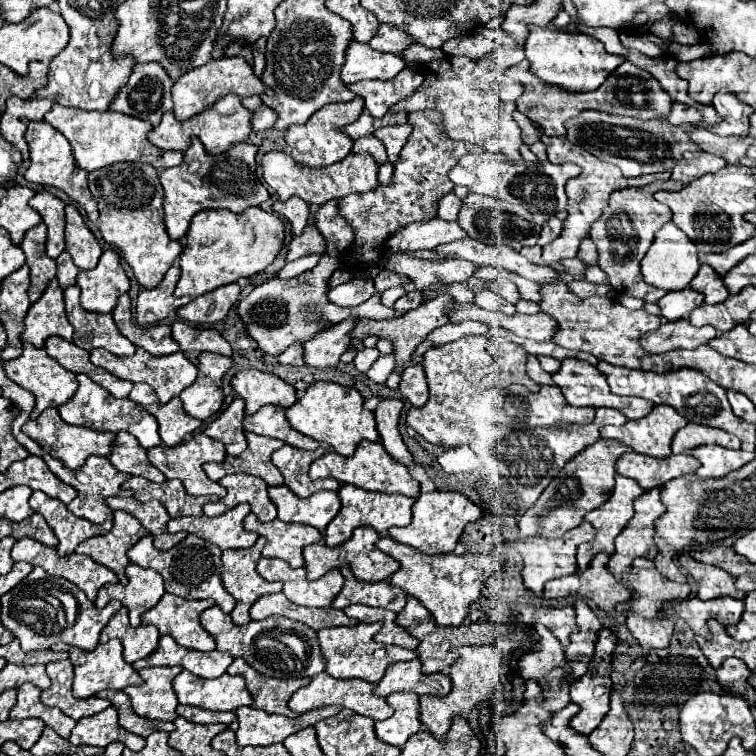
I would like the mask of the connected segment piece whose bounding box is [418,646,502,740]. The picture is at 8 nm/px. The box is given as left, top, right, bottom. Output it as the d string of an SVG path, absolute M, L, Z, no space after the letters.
M458 646L452 648L452 652L458 654L456 662L450 666L450 680L452 690L446 696L420 696L420 722L436 736L444 738L452 716L466 716L476 704L488 700L490 696L498 694L500 690L500 668L502 668L502 656L494 646Z

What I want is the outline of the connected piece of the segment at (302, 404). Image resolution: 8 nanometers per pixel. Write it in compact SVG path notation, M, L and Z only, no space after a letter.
M314 382L306 394L286 410L286 416L294 430L332 446L342 456L352 456L362 440L380 440L376 430L376 416L362 404L364 398L354 388L346 388L334 382Z

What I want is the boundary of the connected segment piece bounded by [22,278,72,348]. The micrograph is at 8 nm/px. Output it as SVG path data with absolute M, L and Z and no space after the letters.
M56 278L48 282L40 300L36 300L26 312L22 330L22 340L34 344L36 348L42 348L50 336L72 340L72 326L66 318L64 296Z

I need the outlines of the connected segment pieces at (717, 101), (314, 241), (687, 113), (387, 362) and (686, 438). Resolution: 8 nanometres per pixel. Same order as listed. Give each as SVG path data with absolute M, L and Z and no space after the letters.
M720 90L716 92L712 104L716 108L716 112L720 114L722 122L712 126L710 130L718 136L748 136L750 130L750 114L754 112L754 108L742 104L742 102L726 102L726 98L736 98L734 94L730 94L730 90Z
M308 226L300 236L292 238L292 242L288 246L286 260L292 262L292 260L298 260L298 258L308 256L308 254L324 254L324 252L326 252L324 236L318 232L318 228Z
M672 102L672 110L668 114L670 124L692 124L696 126L702 120L702 114L698 108L680 104L680 102Z
M388 354L388 356L380 356L380 358L374 362L374 366L368 370L366 376L368 376L372 382L376 382L376 384L386 384L388 376L392 374L392 370L394 370L394 354Z
M686 424L682 430L676 432L672 440L672 452L684 454L686 450L692 450L704 444L718 444L718 446L732 448L732 450L740 448L740 440L728 432L722 432L718 428L706 428L700 424Z

